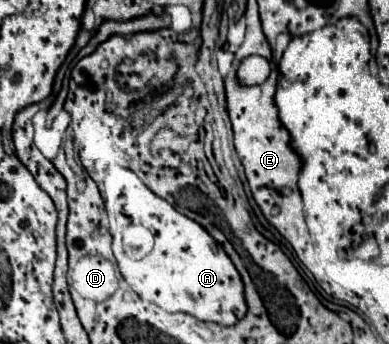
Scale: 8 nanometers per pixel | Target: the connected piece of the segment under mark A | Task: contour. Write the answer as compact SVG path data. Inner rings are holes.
M109 168L101 182L101 196L109 216L109 232L113 236L113 252L117 254L119 270L135 292L147 296L167 312L185 312L203 322L231 326L245 316L247 304L243 298L241 276L233 268L229 256L225 256L225 250L209 236L209 232L205 232L205 228L153 194L129 168ZM127 224L143 224L155 234L155 248L143 260L125 258L121 234Z

